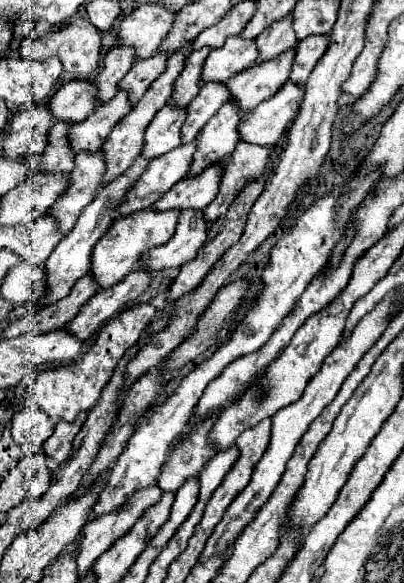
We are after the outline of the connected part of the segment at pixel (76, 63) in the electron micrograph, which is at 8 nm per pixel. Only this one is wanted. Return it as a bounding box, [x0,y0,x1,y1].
[19,19,101,79]

